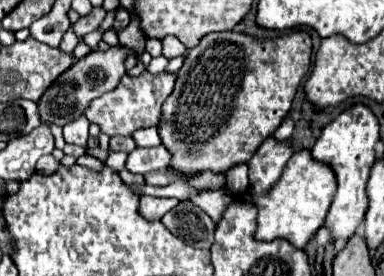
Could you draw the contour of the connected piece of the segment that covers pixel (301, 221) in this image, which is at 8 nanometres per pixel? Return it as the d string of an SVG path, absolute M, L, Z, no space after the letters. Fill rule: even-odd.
M310 150L296 152L284 172L282 178L270 188L266 196L256 198L258 206L258 240L274 240L284 238L292 242L296 248L304 248L316 230L324 224L324 218L332 204L332 194L336 194L336 174L332 174L330 166L324 162L312 162Z

